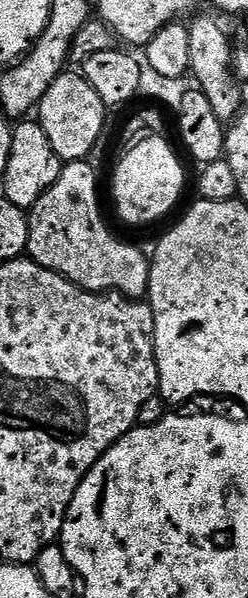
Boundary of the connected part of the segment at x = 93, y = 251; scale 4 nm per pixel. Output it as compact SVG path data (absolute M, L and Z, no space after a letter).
M91 162L64 163L57 182L53 182L51 189L30 209L27 229L26 255L79 288L87 292L120 292L132 298L146 297L151 273L148 257L143 257L141 249L118 240L107 229L99 209L99 180Z

